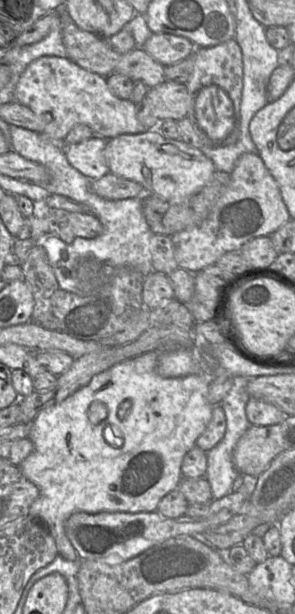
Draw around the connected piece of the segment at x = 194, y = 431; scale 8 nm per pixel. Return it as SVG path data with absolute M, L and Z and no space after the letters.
M166 350L142 354L133 359L118 363L95 375L86 386L59 404L41 411L30 423L30 431L27 438L33 442L34 449L18 466L22 474L39 489L39 496L31 504L28 516L40 521L46 526L55 540L58 555L66 560L80 560L65 532L65 522L70 515L76 512L155 512L159 501L171 491L178 489L183 479L181 474L183 457L191 448L196 446L198 437L203 433L211 420L214 406L208 400L210 373L191 374L175 378L162 377L156 372L156 366L160 355L164 351Z

